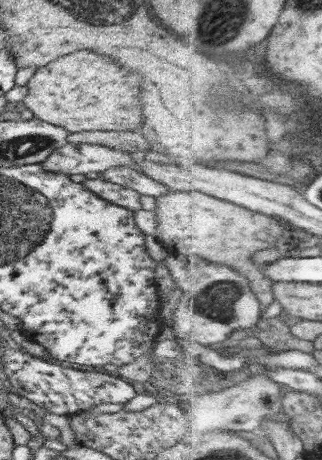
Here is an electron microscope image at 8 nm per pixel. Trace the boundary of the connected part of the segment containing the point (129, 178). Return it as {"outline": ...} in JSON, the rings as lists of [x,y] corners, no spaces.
{"outline":[[[117,166],[99,172],[100,179],[108,180],[109,182],[119,184],[120,186],[128,186],[130,189],[139,192],[141,195],[159,197],[161,194],[166,194],[168,189],[163,184],[148,178],[145,174],[138,172],[134,168]]]}

